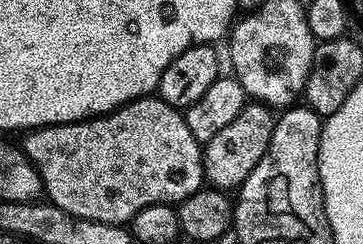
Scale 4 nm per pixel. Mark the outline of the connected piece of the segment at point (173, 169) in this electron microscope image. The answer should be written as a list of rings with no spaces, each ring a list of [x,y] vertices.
[[[158,96],[136,98],[134,101],[127,102],[125,106],[119,106],[119,108],[110,111],[108,114],[100,114],[97,118],[83,118],[80,122],[67,122],[66,124],[58,124],[57,126],[38,126],[34,130],[27,131],[23,135],[23,138],[22,149],[24,155],[31,160],[32,167],[38,172],[38,176],[44,185],[44,194],[47,201],[58,208],[62,208],[66,212],[70,212],[74,216],[85,218],[86,220],[128,224],[131,223],[135,214],[142,212],[142,208],[178,204],[182,200],[189,198],[194,192],[202,189],[206,182],[204,177],[204,151],[202,149],[202,143],[194,136],[194,132],[190,132],[183,113],[177,107],[166,104]]]

